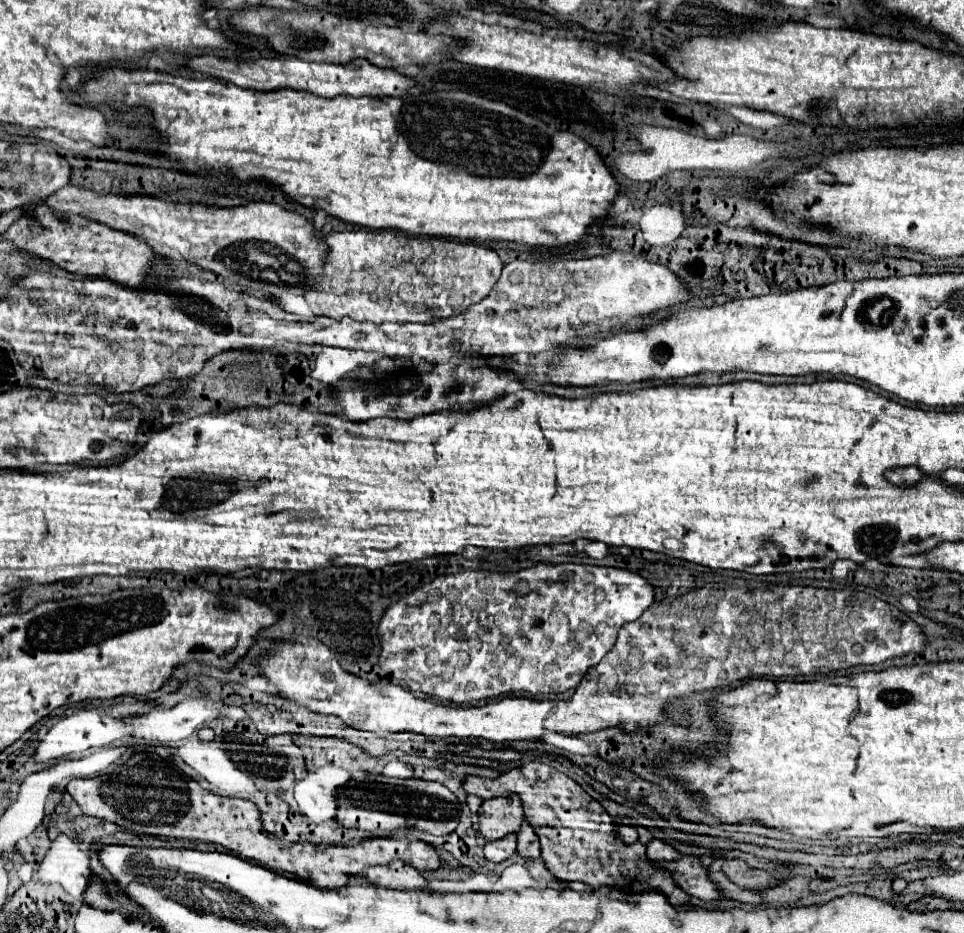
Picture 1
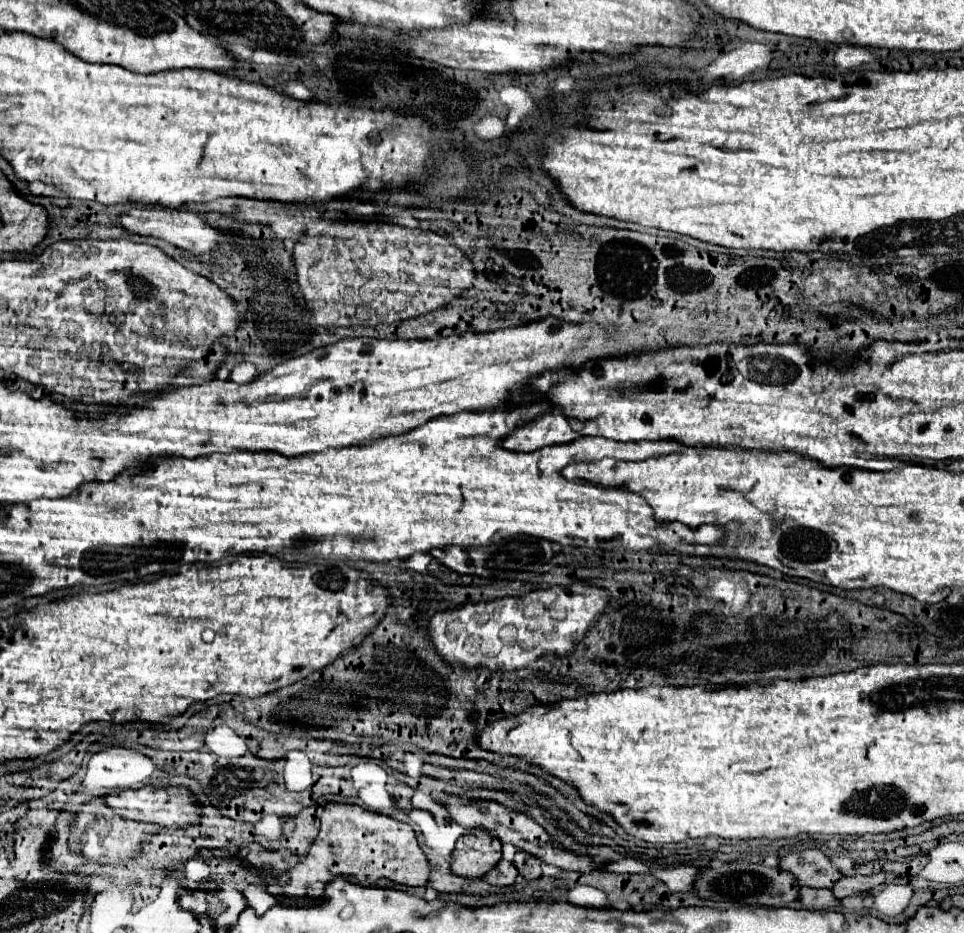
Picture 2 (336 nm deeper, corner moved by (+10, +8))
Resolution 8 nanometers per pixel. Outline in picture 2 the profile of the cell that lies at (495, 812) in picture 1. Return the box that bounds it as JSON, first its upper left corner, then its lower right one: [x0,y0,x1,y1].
[450,830,502,878]

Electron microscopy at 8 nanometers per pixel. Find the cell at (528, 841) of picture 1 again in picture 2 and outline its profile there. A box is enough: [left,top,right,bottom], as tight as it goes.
[514,850,542,880]

